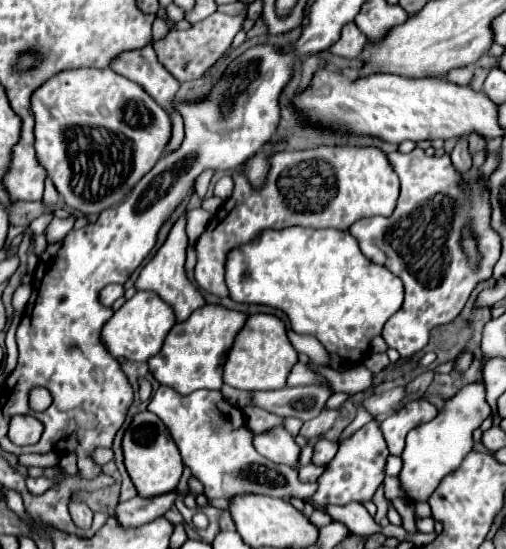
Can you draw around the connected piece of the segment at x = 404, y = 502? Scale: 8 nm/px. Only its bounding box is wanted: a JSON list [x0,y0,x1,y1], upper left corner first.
[392,498,417,533]

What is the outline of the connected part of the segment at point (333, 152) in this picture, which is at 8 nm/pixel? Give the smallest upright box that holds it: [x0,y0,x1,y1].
[197,145,399,297]

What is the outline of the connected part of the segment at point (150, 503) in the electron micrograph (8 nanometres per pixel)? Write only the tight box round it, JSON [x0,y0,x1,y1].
[117,491,177,527]

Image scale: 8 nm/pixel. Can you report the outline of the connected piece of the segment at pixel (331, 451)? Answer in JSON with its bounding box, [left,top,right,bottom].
[313,439,337,465]

